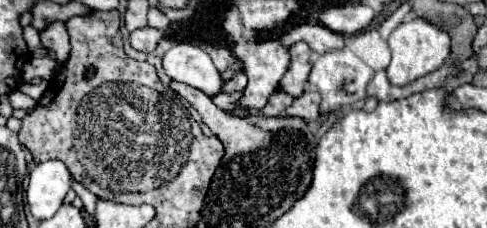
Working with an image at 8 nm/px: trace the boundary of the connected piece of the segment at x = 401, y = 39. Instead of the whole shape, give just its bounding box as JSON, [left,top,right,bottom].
[387,18,451,86]

